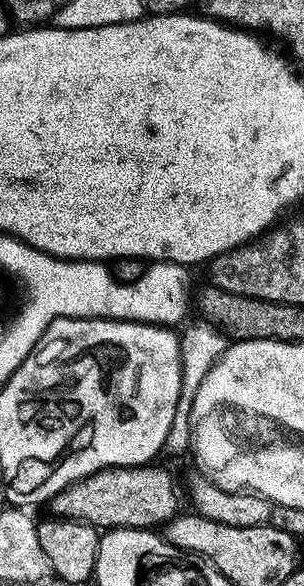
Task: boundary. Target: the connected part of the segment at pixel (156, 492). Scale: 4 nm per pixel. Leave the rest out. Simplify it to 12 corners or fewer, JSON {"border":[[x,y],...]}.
{"border":[[105,468],[51,501],[59,520],[157,530],[182,511],[165,468]]}

